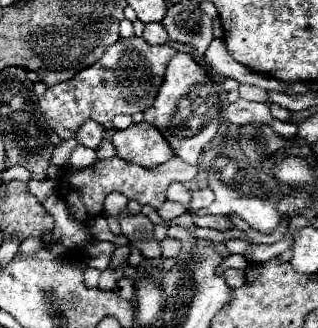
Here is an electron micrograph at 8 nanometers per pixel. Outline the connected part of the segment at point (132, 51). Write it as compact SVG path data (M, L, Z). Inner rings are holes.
M142 37L118 39L106 49L106 53L90 67L76 73L72 79L58 85L50 85L40 97L40 111L60 139L72 139L84 121L92 119L96 123L106 123L120 113L132 115L146 111L156 99L158 87L164 79L164 69L174 57L170 45L150 45Z

